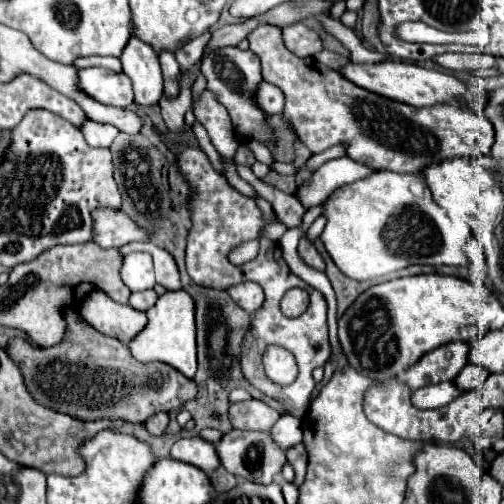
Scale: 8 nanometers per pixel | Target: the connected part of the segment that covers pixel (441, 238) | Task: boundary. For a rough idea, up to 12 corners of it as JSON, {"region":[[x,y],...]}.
{"region":[[377,170],[329,198],[321,240],[373,280],[469,264],[419,174]]}

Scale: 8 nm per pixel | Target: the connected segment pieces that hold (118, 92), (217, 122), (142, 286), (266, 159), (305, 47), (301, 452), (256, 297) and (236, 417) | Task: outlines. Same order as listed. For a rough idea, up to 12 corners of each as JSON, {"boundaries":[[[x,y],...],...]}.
{"boundaries":[[[79,70],[81,88],[101,104],[133,108],[123,72]],[[211,92],[193,102],[217,152],[233,158],[239,144],[231,118]],[[131,252],[121,268],[131,292],[153,288],[153,260]],[[256,140],[246,145],[259,162],[272,170],[274,157],[266,146]],[[303,24],[283,28],[285,46],[301,58],[323,50],[317,32]],[[305,446],[289,448],[287,460],[301,486],[307,470]],[[255,282],[229,288],[231,298],[249,314],[265,302],[263,288]],[[261,400],[231,404],[239,430],[271,430],[279,412]]]}

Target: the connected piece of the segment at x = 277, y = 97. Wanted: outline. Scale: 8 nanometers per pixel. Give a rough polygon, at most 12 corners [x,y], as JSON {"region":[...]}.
{"region":[[261,82],[257,104],[265,114],[283,112],[285,98],[277,86]]}

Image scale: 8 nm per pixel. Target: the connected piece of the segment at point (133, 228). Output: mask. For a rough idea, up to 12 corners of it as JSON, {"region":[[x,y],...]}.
{"region":[[121,208],[93,210],[101,248],[149,242]]}

